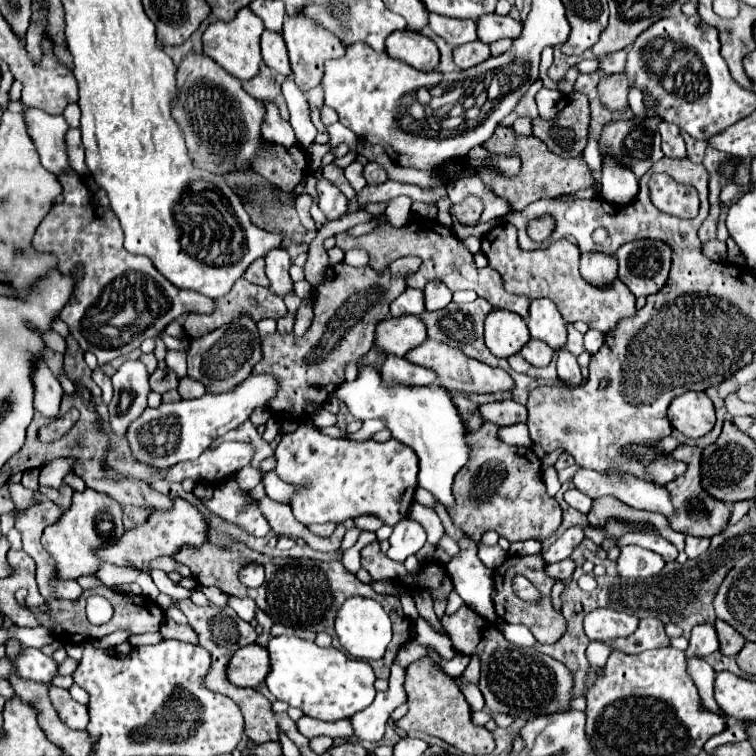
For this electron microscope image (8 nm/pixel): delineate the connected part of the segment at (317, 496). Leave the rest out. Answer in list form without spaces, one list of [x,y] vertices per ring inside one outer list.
[[[301,424],[293,434],[281,436],[275,458],[281,480],[307,486],[291,500],[295,518],[305,526],[313,522],[341,524],[345,518],[357,518],[361,514],[375,514],[383,518],[385,524],[395,526],[407,516],[417,488],[417,454],[395,438],[383,444],[375,440],[349,442]]]

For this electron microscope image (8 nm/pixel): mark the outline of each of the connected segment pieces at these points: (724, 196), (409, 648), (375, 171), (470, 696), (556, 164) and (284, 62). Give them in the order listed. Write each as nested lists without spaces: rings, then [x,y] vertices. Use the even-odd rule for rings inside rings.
[[[731,182],[731,184],[727,184],[727,186],[721,190],[721,202],[727,204],[727,202],[739,198],[741,194],[743,194],[743,186],[739,186],[737,182]]]
[[[411,642],[401,647],[395,660],[397,660],[397,664],[401,668],[407,668],[409,664],[415,662],[415,660],[419,660],[419,658],[423,658],[423,656],[427,656],[427,650],[422,645]]]
[[[367,162],[363,168],[363,176],[367,184],[379,184],[379,164],[377,162]]]
[[[459,677],[455,678],[454,680],[465,696],[468,704],[471,707],[471,710],[473,712],[482,710],[485,706],[485,701],[478,686],[474,684],[465,684]]]
[[[499,126],[495,134],[483,146],[493,154],[519,154],[521,156],[523,166],[521,166],[519,176],[515,178],[503,178],[491,170],[479,170],[483,183],[487,184],[495,194],[505,198],[507,202],[511,201],[513,210],[523,210],[527,204],[541,200],[541,198],[555,198],[559,194],[569,194],[581,188],[589,188],[595,182],[593,172],[587,168],[583,158],[559,158],[547,146],[539,144],[535,136],[521,138],[511,128],[505,128],[505,126]]]
[[[265,30],[263,36],[261,36],[261,54],[263,54],[265,64],[273,72],[283,74],[283,76],[291,74],[291,64],[289,64],[287,48],[285,48],[285,42],[283,42],[281,34]]]

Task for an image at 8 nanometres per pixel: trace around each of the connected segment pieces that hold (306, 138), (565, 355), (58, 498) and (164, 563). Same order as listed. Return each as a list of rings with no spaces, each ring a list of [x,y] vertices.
[[[289,76],[287,82],[281,84],[283,86],[283,96],[285,96],[285,102],[287,102],[287,108],[289,108],[289,122],[293,126],[293,130],[297,132],[297,140],[299,140],[299,146],[301,148],[309,148],[317,136],[317,128],[313,126],[311,122],[311,116],[309,116],[309,104],[307,104],[307,98],[305,94],[295,86],[293,78]]]
[[[557,350],[559,358],[557,358],[557,374],[559,378],[567,384],[567,386],[579,386],[583,382],[581,376],[581,368],[577,364],[577,358],[573,354],[569,354],[567,350]]]
[[[61,486],[61,488],[39,488],[39,492],[43,492],[49,500],[53,500],[55,504],[67,510],[71,506],[71,498],[75,490],[71,486]]]
[[[157,558],[157,562],[153,562],[153,568],[161,568],[165,572],[181,572],[181,564],[177,564],[173,558]]]

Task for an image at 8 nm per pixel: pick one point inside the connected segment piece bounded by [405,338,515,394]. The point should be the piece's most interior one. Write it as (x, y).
(455, 371)

